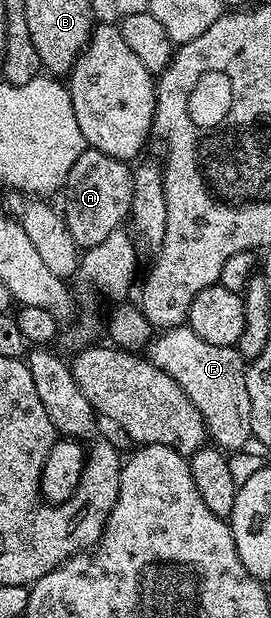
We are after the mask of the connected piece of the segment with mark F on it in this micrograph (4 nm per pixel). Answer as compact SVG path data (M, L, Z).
M184 324L158 332L147 346L147 360L159 367L159 371L167 371L167 375L187 391L187 399L191 399L199 415L203 415L208 440L216 448L240 451L249 445L253 437L251 395L247 395L247 361L239 350L232 345L207 343L207 339L199 339L199 335Z

